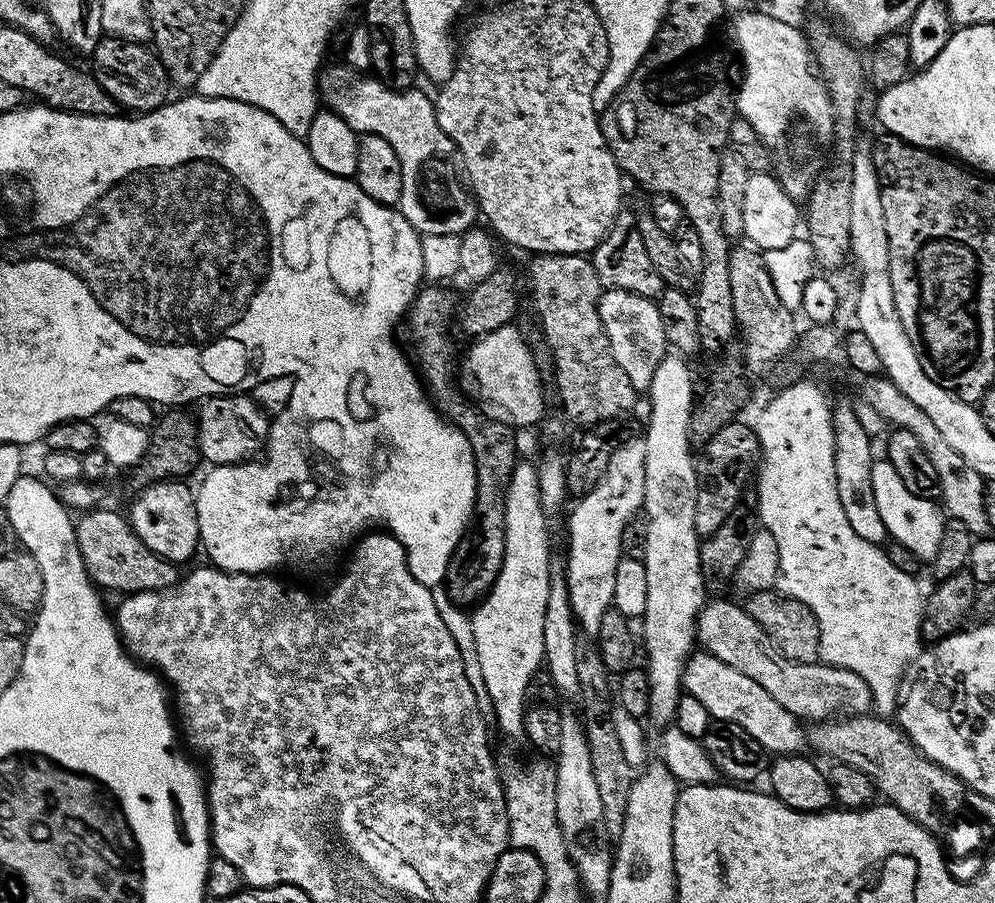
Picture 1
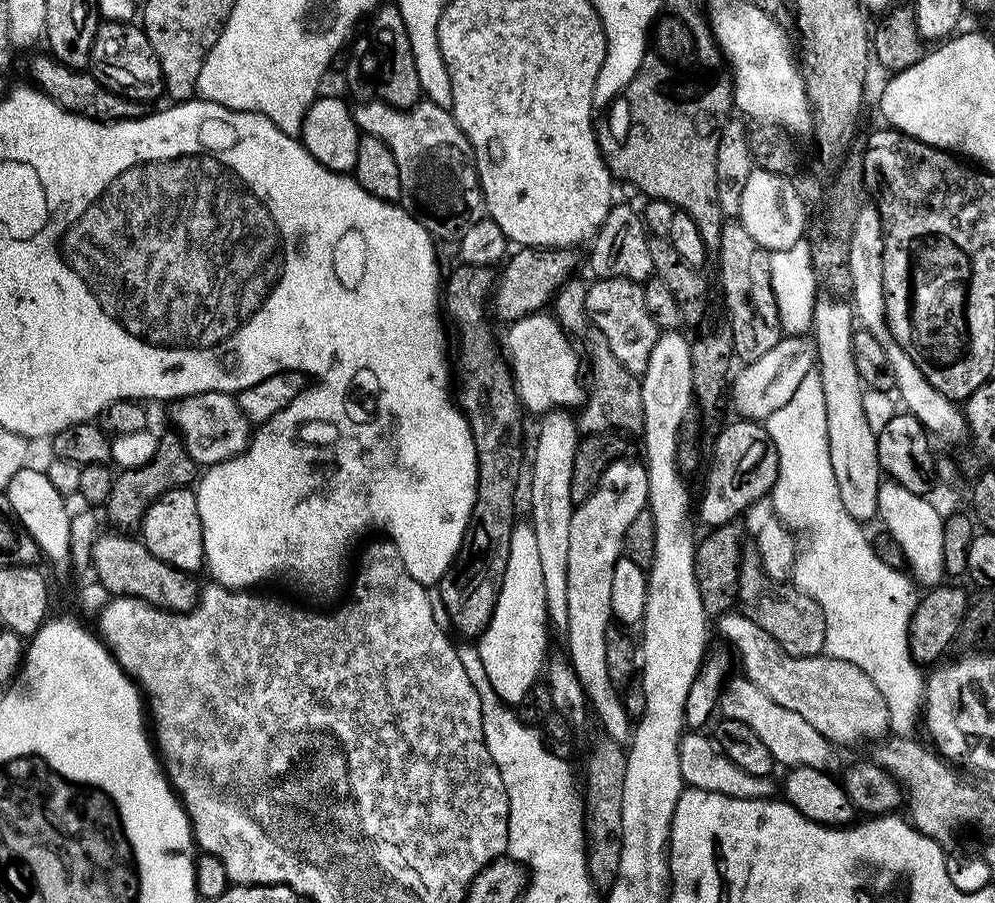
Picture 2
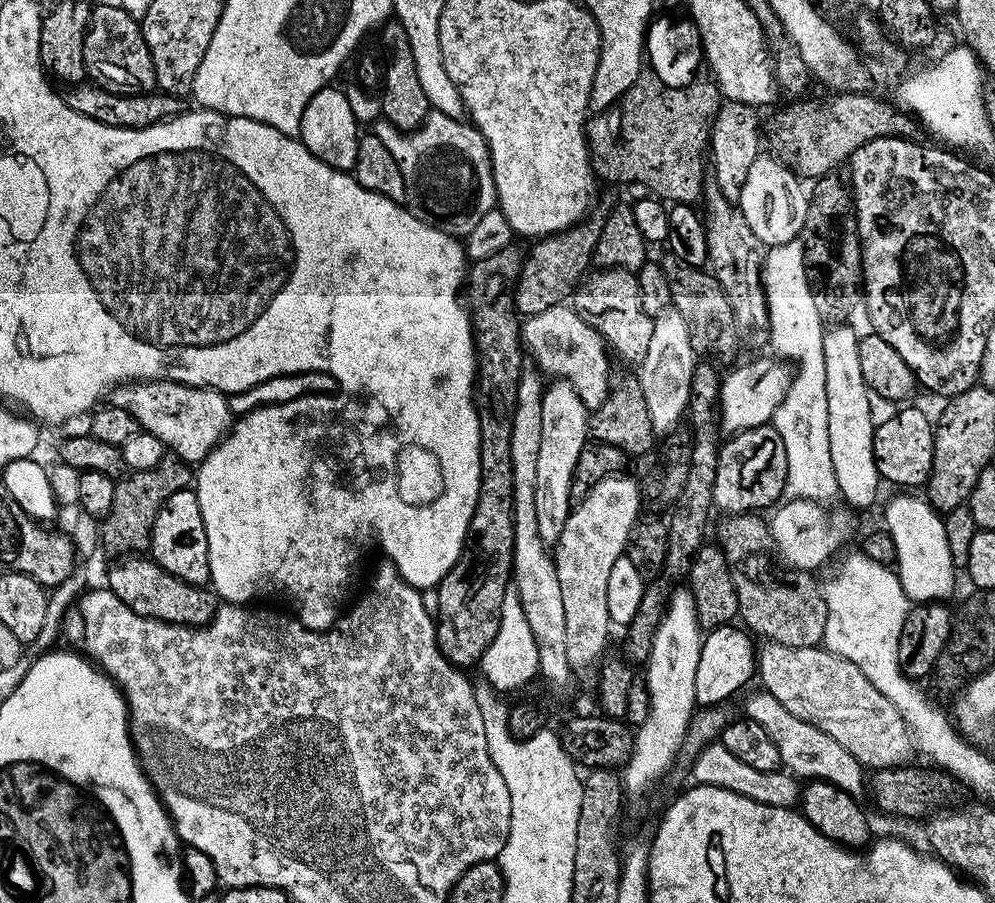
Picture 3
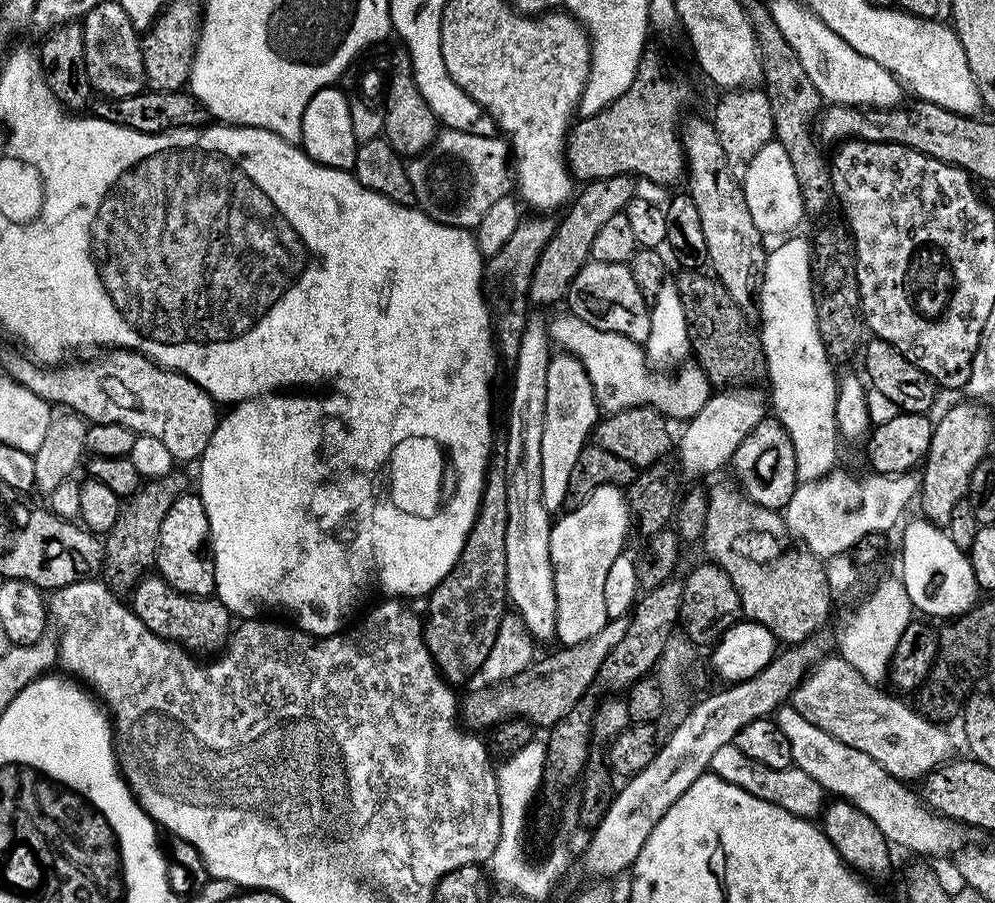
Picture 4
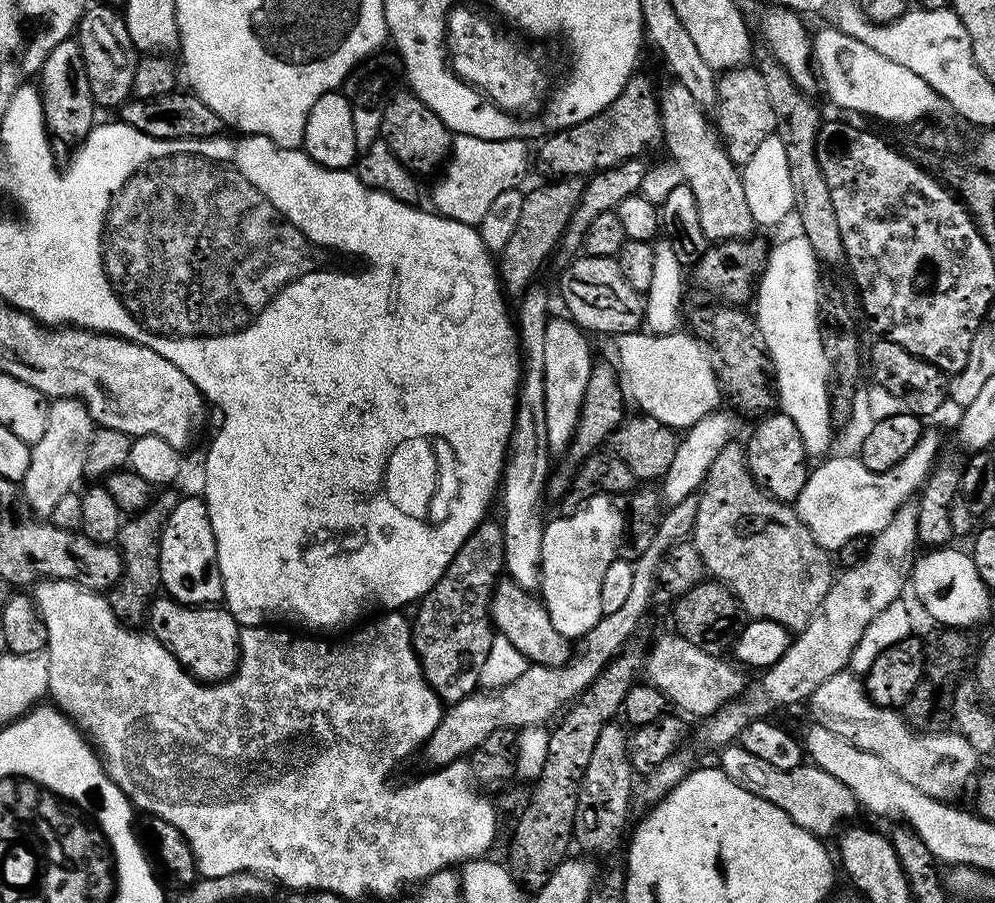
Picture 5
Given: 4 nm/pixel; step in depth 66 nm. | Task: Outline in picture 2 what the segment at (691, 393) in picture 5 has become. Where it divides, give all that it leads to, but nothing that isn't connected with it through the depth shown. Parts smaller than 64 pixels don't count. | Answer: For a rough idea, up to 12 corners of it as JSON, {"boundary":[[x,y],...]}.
{"boundary":[[555,315],[502,332],[529,413],[579,405],[580,356]]}

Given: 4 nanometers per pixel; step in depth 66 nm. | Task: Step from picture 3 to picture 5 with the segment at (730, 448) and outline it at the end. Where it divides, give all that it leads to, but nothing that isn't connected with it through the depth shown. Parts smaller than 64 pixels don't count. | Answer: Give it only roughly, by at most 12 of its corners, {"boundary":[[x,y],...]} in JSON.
{"boundary":[[776,410],[746,443],[769,496],[795,502],[810,457],[794,418]]}

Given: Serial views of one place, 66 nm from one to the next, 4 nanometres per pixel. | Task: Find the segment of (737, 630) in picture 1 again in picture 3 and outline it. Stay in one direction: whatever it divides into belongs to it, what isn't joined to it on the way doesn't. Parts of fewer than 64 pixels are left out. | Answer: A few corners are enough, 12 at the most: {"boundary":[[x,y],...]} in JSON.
{"boundary":[[765,639],[763,691],[865,769],[914,737],[854,662]]}

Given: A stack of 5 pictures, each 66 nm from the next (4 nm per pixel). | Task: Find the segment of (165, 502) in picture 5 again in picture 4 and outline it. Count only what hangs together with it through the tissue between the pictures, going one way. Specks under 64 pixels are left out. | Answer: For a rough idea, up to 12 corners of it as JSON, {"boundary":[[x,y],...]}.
{"boundary":[[145,479],[102,540],[102,576],[127,597],[156,568],[162,522],[188,491]]}

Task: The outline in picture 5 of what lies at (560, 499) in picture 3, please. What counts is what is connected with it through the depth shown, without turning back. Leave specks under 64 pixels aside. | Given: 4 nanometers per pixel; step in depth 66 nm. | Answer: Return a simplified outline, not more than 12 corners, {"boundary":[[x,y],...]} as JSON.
{"boundary":[[571,318],[546,326],[549,453],[567,453],[594,367]]}

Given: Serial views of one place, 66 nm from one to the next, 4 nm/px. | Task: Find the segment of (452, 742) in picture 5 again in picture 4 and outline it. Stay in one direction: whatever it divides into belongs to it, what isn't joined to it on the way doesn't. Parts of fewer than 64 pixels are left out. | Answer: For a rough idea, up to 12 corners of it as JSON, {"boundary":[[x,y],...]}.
{"boundary":[[628,616],[463,697],[463,719],[558,723],[595,685]]}

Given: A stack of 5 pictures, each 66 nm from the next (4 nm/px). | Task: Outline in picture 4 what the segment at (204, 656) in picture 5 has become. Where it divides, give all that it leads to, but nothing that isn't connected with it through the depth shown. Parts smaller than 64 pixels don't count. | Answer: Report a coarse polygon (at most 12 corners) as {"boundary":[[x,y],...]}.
{"boundary":[[158,574],[132,613],[193,654],[219,653],[234,627],[215,595],[181,596]]}

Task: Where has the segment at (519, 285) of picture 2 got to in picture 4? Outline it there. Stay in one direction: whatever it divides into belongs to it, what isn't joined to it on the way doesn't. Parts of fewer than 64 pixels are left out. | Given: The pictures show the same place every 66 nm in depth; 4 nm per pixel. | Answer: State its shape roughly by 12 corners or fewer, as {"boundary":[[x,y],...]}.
{"boundary":[[632,176],[590,180],[573,195],[528,287],[561,303],[598,229],[637,195]]}

